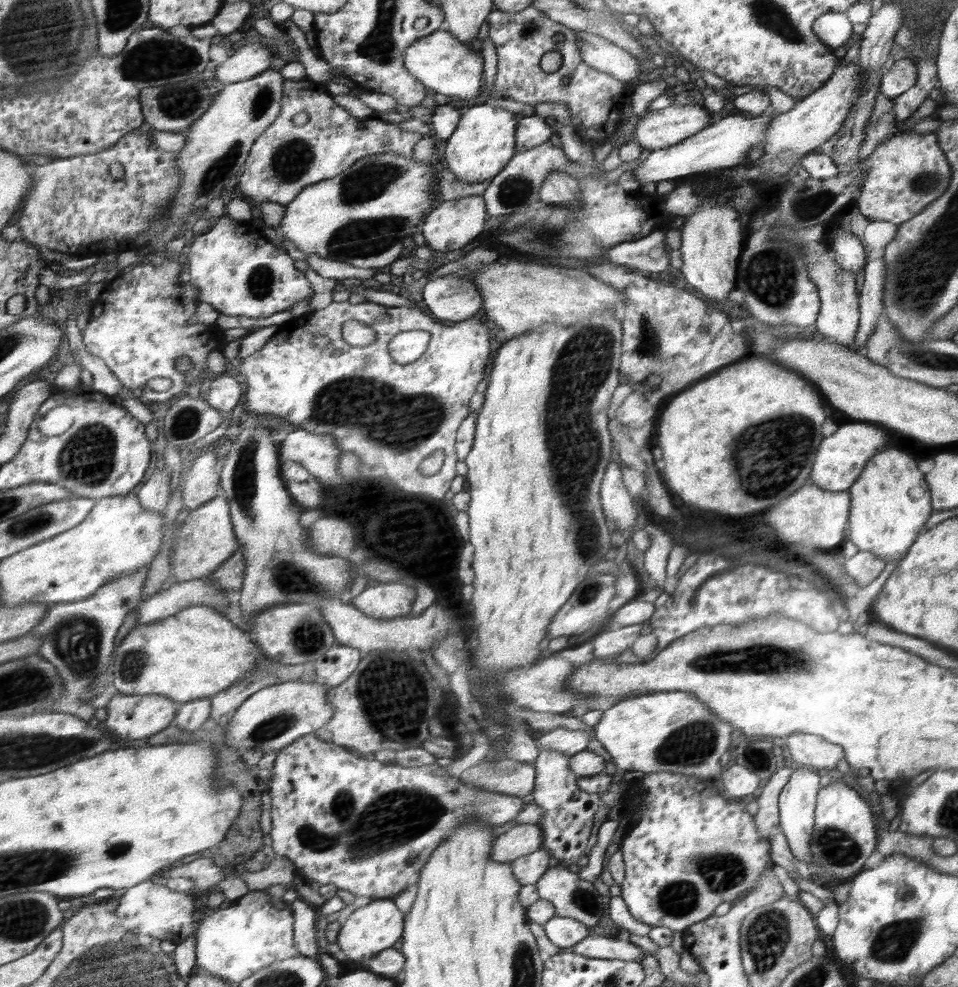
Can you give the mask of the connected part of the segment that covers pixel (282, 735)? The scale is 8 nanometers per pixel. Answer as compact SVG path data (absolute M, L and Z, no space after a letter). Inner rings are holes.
M286 681L281 682L280 684L274 684L272 686L262 687L260 691L258 691L250 698L246 699L244 703L238 707L238 710L233 713L233 719L231 720L231 727L229 728L229 733L227 734L227 746L231 746L232 748L238 748L242 751L245 749L250 750L263 750L265 753L271 751L277 751L282 749L290 744L294 743L295 740L300 739L301 736L314 734L317 728L324 727L326 723L329 722L330 719L333 718L334 709L333 706L327 702L327 693L324 693L324 689L322 689L322 685L314 681L314 683L302 683L302 681Z

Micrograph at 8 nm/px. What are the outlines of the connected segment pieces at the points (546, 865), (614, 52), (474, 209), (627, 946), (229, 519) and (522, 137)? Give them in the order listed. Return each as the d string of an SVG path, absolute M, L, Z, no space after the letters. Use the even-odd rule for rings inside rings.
M543 848L512 862L513 874L523 887L536 885L553 865L553 854Z
M576 31L575 34L585 64L616 77L623 83L634 82L634 78L640 74L640 64L626 49L622 50L613 42L586 31Z
M483 195L461 196L458 200L440 201L436 208L432 209L426 217L426 222L421 226L425 238L425 245L433 252L448 252L448 250L462 249L472 238L476 238L484 230L486 222L486 207Z
M592 933L572 947L572 952L588 958L635 960L638 962L648 954L634 943L620 940L617 936L606 937Z
M228 496L217 497L191 511L185 525L178 531L173 557L173 581L188 582L194 579L210 577L227 560L230 560L240 544L237 529L233 521L233 509Z
M527 112L516 130L516 150L524 152L550 141L554 134L545 117Z

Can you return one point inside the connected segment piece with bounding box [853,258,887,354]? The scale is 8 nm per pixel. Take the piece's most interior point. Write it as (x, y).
(872, 306)

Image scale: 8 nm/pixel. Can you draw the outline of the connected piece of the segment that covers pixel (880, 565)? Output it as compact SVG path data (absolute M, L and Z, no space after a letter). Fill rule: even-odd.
M859 550L854 556L844 559L844 566L850 580L860 587L868 586L886 565L884 559L868 551Z

